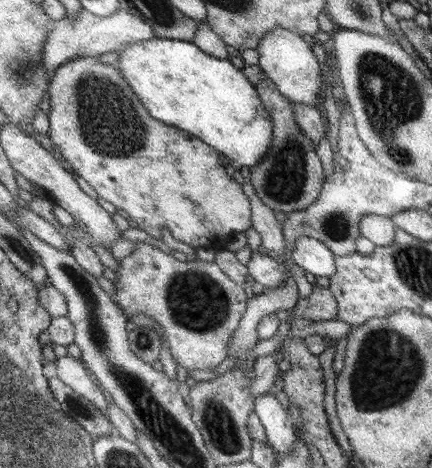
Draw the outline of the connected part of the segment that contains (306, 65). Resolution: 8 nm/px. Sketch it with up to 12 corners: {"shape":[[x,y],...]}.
{"shape":[[276,26],[260,69],[296,104],[316,104],[320,64],[301,35]]}

